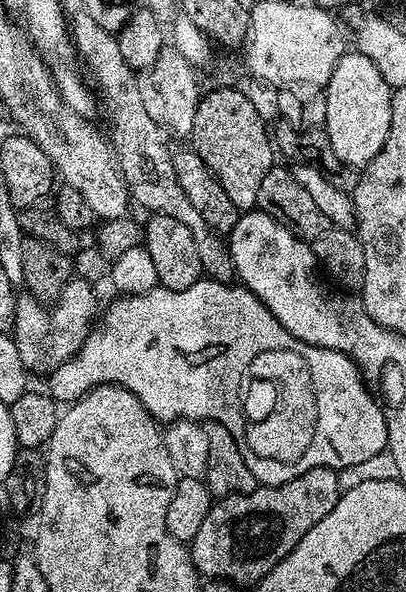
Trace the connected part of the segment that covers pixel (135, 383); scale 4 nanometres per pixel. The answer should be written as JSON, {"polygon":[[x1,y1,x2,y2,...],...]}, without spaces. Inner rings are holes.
{"polygon":[[202,279,187,291,156,287,145,294,121,295,117,299,118,301,109,305,109,318,101,326,98,324,78,353,70,361,65,361,54,369,48,378,49,385,53,388,52,396,58,402,80,401,86,393,92,393,95,387,120,387,133,393,158,423,174,422,178,418,201,423,205,421,204,417,210,417,210,422,227,427,227,431,231,431,233,438,243,446,247,467,251,467,251,475,255,475,261,485,282,485,315,467,340,471,386,452,389,436,385,411,378,398,369,394,370,386,363,380,357,364,343,353,308,345,288,333,279,323,279,319,275,319,275,315,267,311,267,307,251,290,237,283],[267,353,283,353,281,367,289,371,287,375,291,375,291,355,297,355,305,363,309,373,309,389,313,399,313,431,305,449,295,459,287,461,257,453,249,441,249,425,253,423,253,417,247,411,249,375,253,363],[285,353,291,353,289,369,285,365]]}

